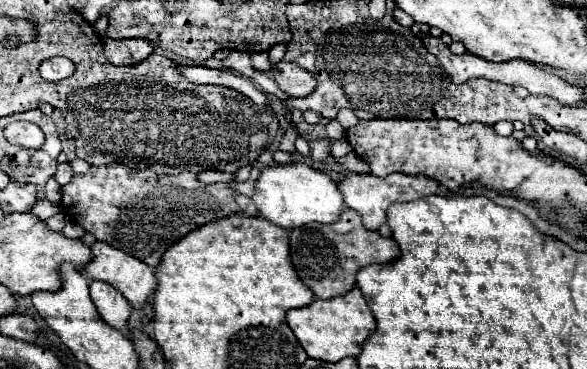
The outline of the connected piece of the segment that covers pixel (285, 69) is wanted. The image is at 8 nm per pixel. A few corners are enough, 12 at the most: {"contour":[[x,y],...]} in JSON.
{"contour":[[280,61],[272,77],[290,97],[306,97],[314,77],[294,63]]}

